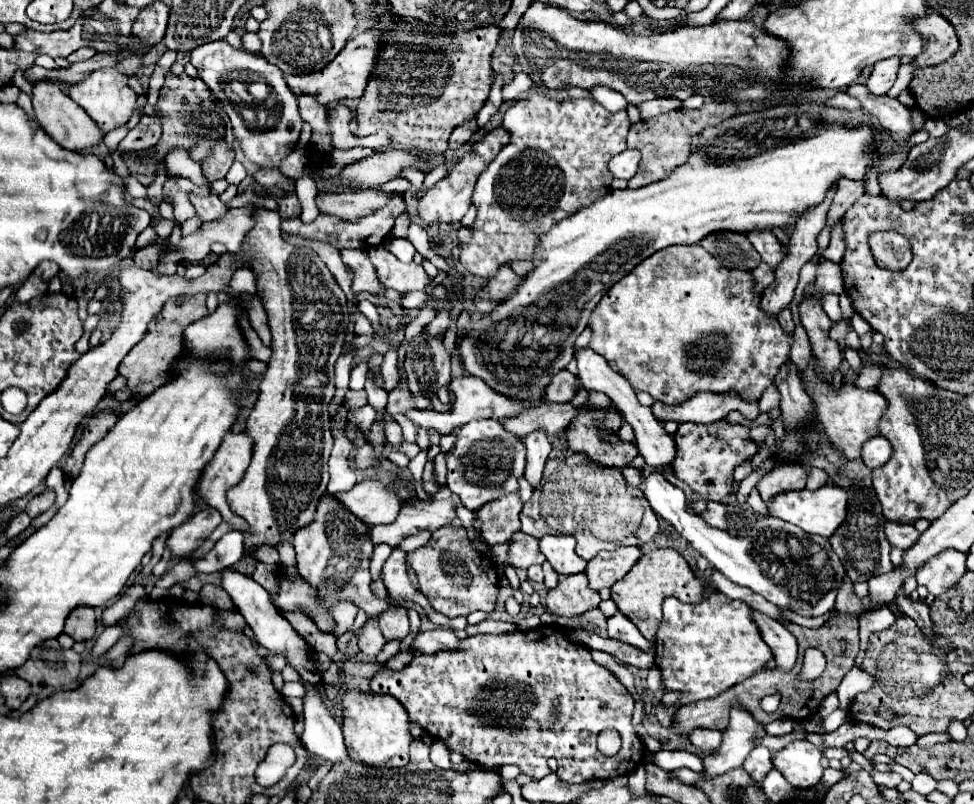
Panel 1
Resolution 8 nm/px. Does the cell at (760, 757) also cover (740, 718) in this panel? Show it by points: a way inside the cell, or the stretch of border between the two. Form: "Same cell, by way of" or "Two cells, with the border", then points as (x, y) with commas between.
Two cells, with the border (743, 767), (744, 760), (748, 757), (748, 754), (750, 754), (750, 752), (755, 747)

